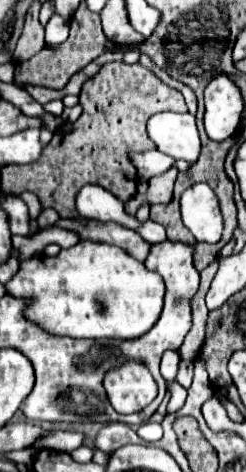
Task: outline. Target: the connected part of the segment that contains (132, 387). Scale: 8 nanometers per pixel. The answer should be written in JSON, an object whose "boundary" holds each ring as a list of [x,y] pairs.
{"boundary":[[[127,361],[105,377],[105,389],[117,413],[137,413],[147,407],[155,395],[157,385],[143,363]]]}

